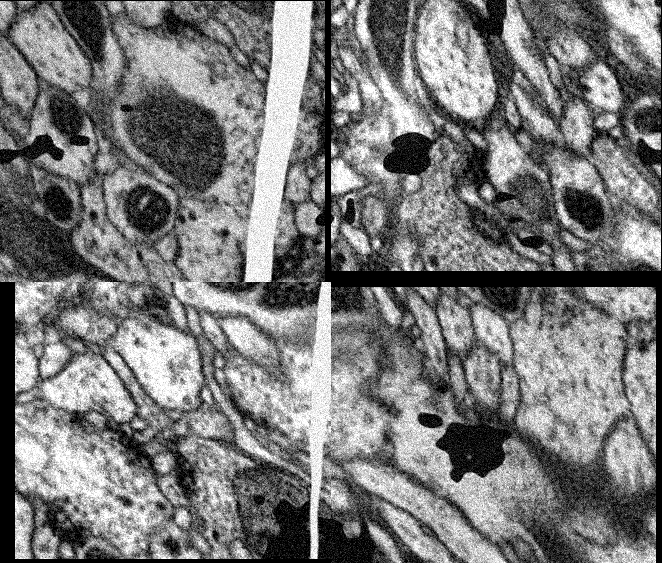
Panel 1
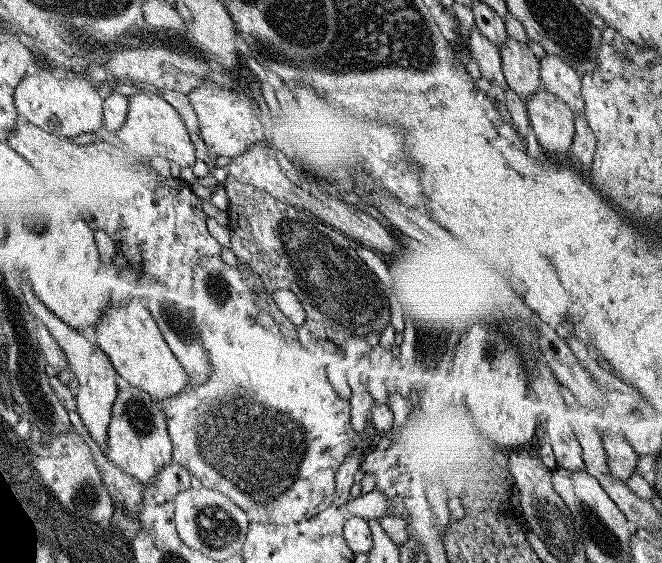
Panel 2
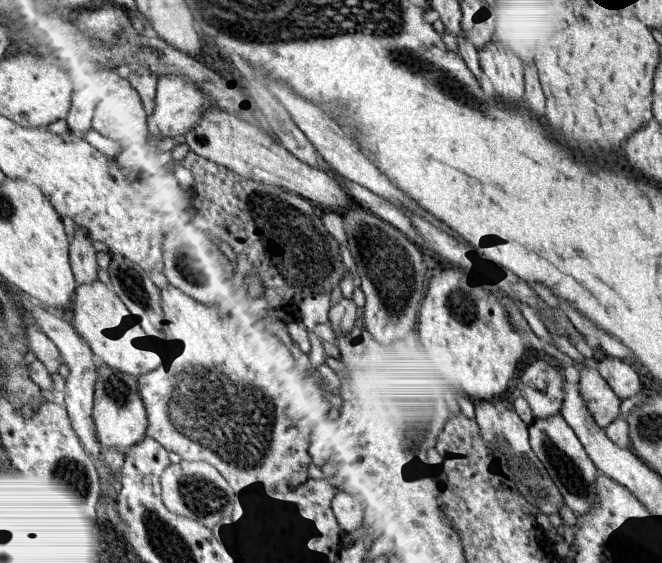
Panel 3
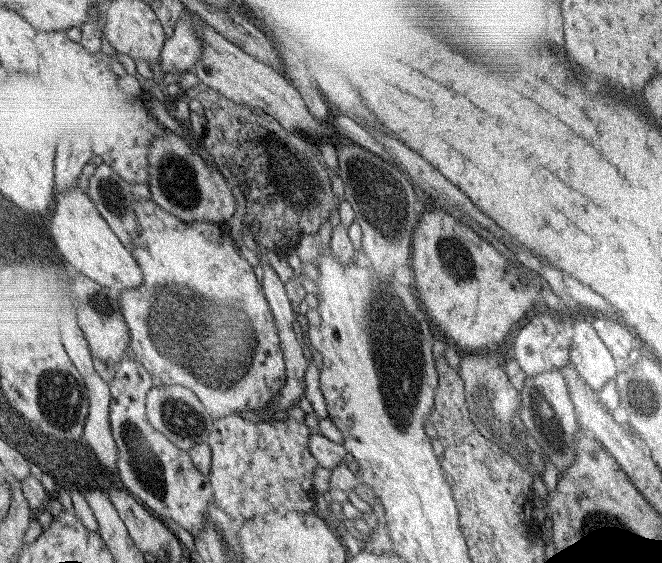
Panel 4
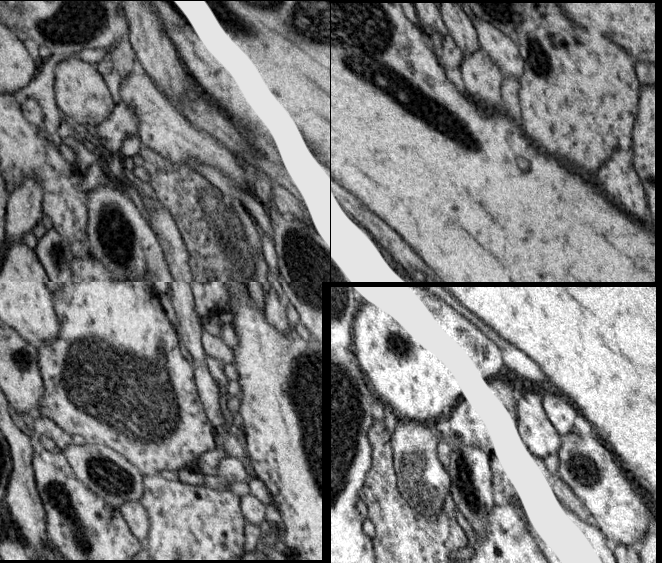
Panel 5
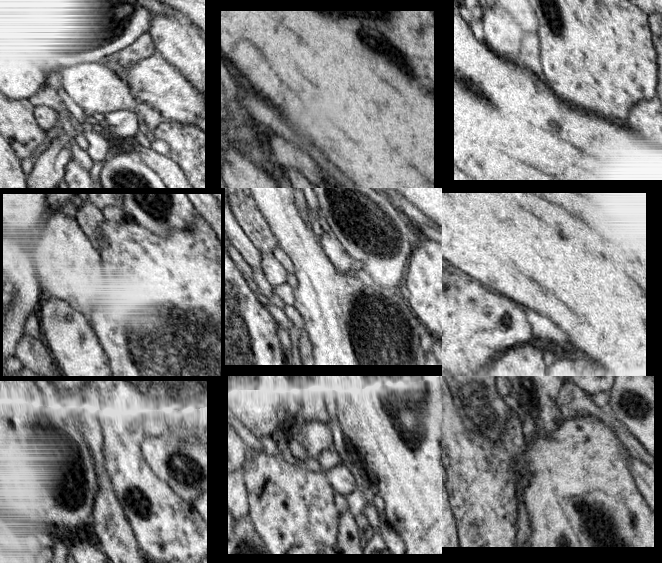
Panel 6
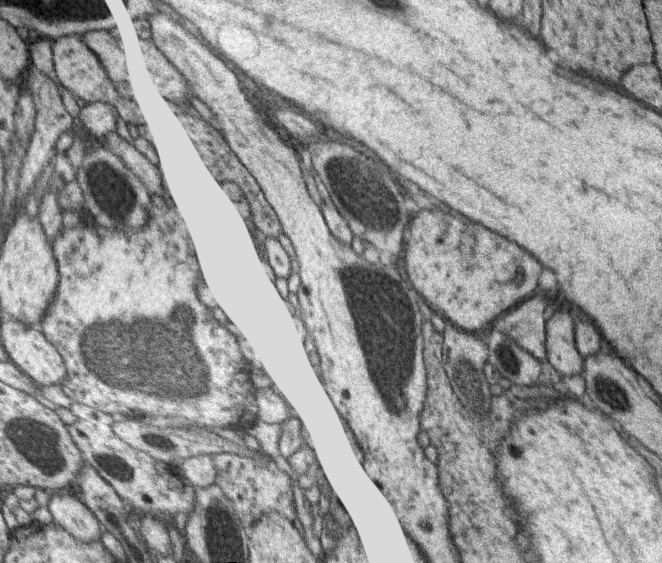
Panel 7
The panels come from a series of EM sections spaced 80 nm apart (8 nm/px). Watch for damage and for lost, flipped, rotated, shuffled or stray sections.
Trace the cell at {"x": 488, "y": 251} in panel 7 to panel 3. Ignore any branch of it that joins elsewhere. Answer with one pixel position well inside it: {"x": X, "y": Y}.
{"x": 466, "y": 332}

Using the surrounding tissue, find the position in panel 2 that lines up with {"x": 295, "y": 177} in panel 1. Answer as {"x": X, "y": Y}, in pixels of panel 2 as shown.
{"x": 343, "y": 493}

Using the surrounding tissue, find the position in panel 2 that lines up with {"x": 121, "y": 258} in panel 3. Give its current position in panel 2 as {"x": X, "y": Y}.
{"x": 145, "y": 268}

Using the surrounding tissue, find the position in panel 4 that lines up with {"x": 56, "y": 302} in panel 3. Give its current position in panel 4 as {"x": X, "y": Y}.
{"x": 36, "y": 216}

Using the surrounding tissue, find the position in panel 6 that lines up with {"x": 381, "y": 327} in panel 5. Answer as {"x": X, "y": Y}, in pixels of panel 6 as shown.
{"x": 434, "y": 273}

